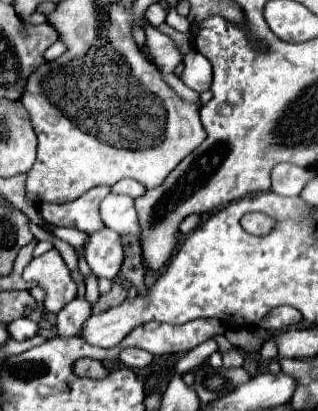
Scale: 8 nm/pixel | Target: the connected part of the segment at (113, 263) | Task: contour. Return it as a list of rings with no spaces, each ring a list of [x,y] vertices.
[[[99,229],[97,233],[89,233],[87,243],[83,245],[83,255],[97,277],[113,279],[123,261],[121,239],[113,229]]]

